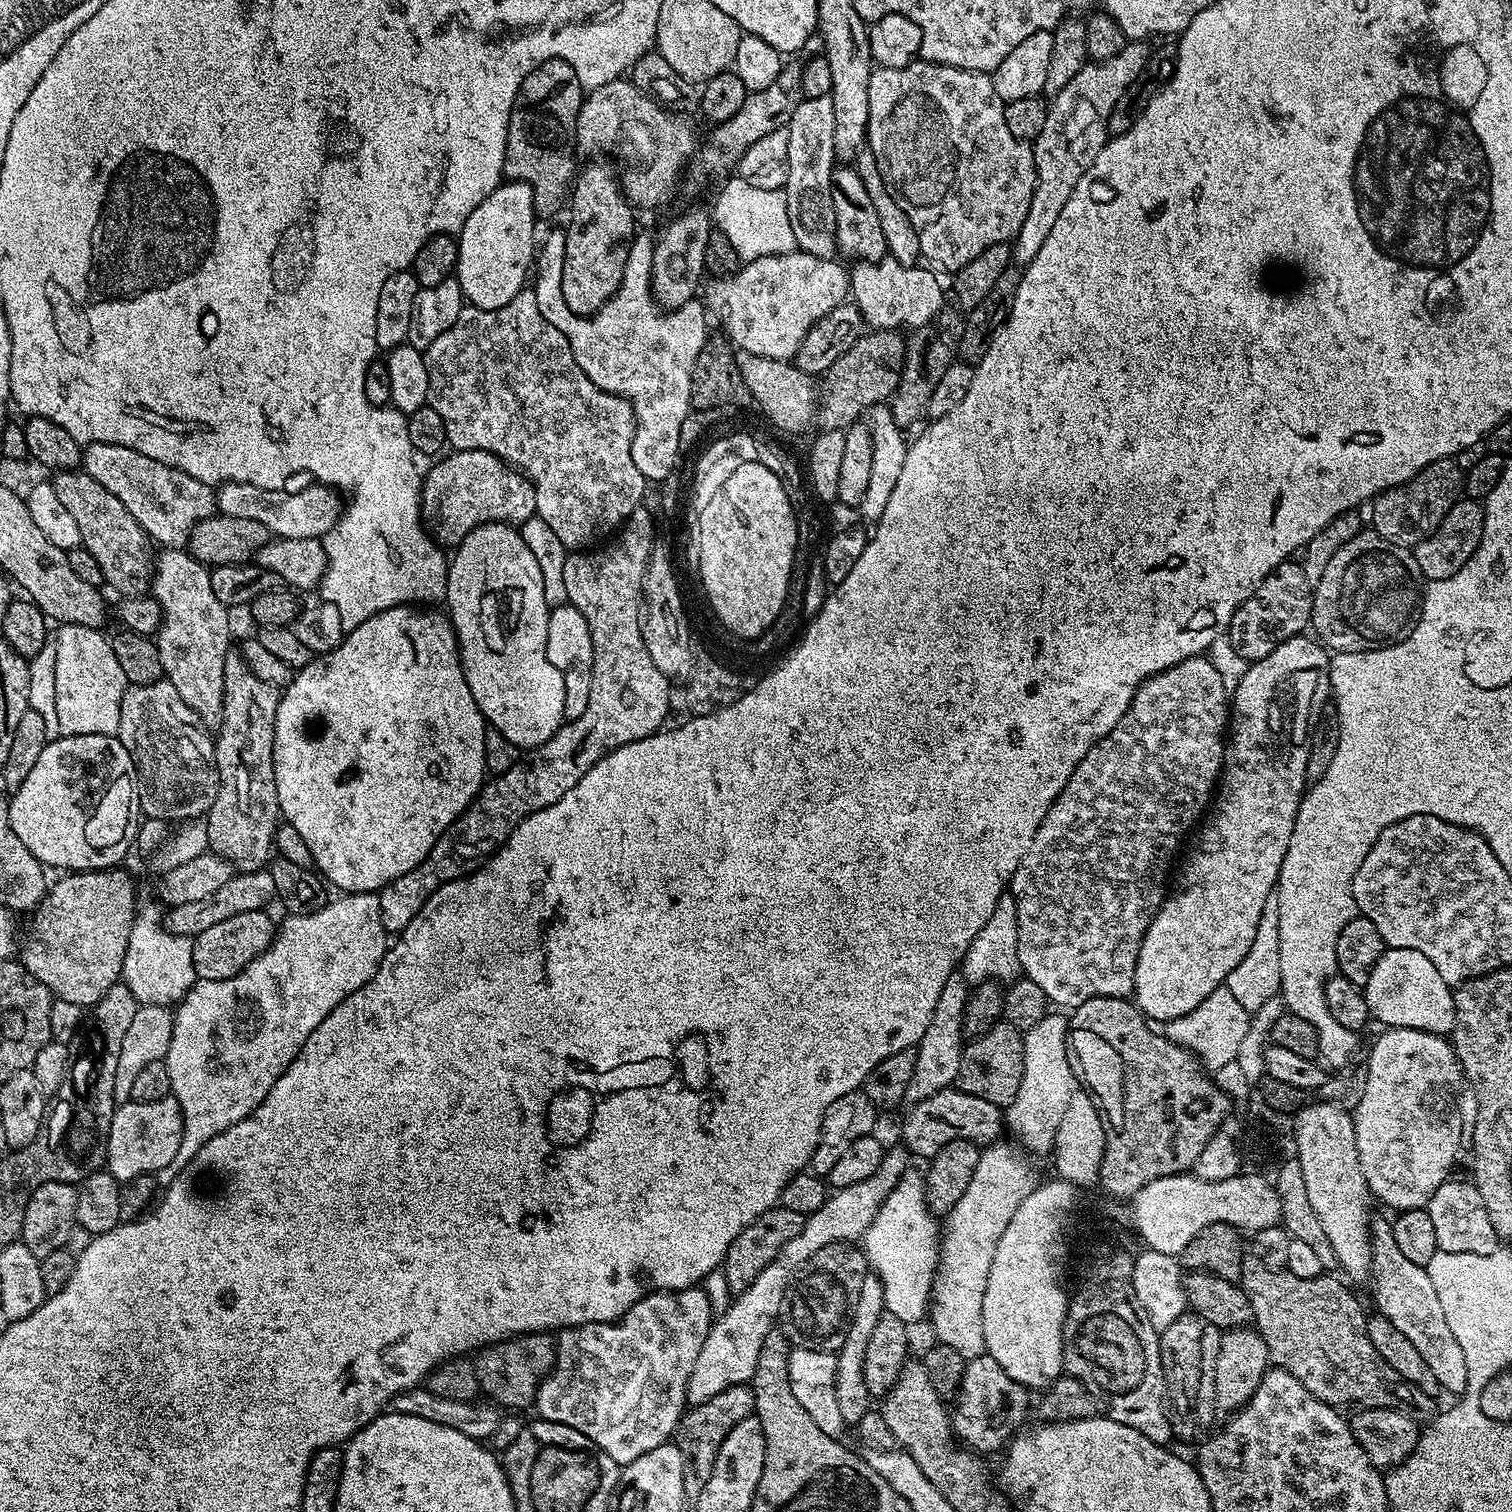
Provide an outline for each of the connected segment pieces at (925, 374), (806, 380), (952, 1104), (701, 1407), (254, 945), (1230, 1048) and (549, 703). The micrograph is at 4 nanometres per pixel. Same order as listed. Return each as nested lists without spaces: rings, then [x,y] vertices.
[[[941,311],[935,320],[915,329],[907,337],[900,385],[896,387],[896,394],[890,401],[892,417],[901,430],[908,430],[911,424],[916,424],[928,416],[930,394],[934,394],[938,378],[942,378],[944,369],[957,359],[956,347],[959,345],[962,320],[960,316],[956,317],[954,313],[948,311]]]
[[[737,351],[734,359],[738,366],[738,374],[742,374],[742,387],[758,407],[764,411],[764,416],[777,428],[780,432],[804,432],[814,424],[816,415],[816,401],[818,399],[818,384],[811,376],[807,376],[805,372],[798,370],[795,363],[784,360],[771,360],[770,358],[762,358],[756,354],[749,352]]]
[[[955,1086],[930,1094],[930,1098],[911,1105],[907,1110],[908,1117],[905,1118],[900,1132],[904,1135],[903,1147],[913,1157],[934,1157],[938,1150],[942,1150],[942,1146],[959,1140],[981,1146],[994,1144],[1001,1139],[1000,1131],[1004,1128],[1001,1105],[986,1102],[986,1098],[974,1098],[974,1094],[966,1094]]]
[[[748,1384],[730,1386],[722,1390],[722,1394],[714,1394],[701,1404],[693,1404],[680,1418],[680,1423],[674,1429],[674,1442],[682,1454],[682,1494],[685,1505],[694,1506],[706,1490],[706,1482],[710,1482],[710,1470],[714,1470],[714,1458],[718,1458],[718,1446],[722,1446],[722,1438],[742,1418],[753,1415],[756,1400],[752,1396],[751,1387]]]
[[[264,910],[234,914],[234,918],[226,918],[226,922],[218,922],[194,937],[192,940],[193,964],[197,981],[234,978],[254,957],[267,952],[278,931],[277,925],[275,923],[272,925],[268,914]]]
[[[1223,984],[1214,993],[1207,995],[1189,1014],[1167,1021],[1162,1031],[1168,1040],[1194,1053],[1205,1069],[1214,1073],[1218,1068],[1235,1060],[1238,1047],[1249,1032],[1250,1020],[1251,1013],[1239,1005],[1234,994]]]
[[[483,524],[478,526],[462,543],[455,545],[452,561],[448,564],[448,608],[446,615],[452,622],[452,629],[456,632],[456,645],[460,648],[460,661],[466,682],[470,686],[470,694],[474,694],[474,702],[478,702],[478,710],[484,715],[487,727],[491,731],[502,734],[506,742],[510,742],[514,747],[521,750],[531,750],[542,746],[547,740],[560,729],[565,723],[564,707],[566,706],[566,685],[562,682],[562,674],[558,674],[558,669],[546,658],[546,626],[548,625],[548,614],[550,603],[548,604],[548,592],[544,589],[546,573],[542,570],[538,558],[534,558],[534,553],[530,546],[526,546],[523,535],[511,524]]]

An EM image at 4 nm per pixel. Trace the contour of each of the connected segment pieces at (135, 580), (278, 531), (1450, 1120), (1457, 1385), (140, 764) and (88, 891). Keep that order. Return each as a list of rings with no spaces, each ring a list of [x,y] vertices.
[[[83,470],[58,472],[51,477],[51,484],[67,512],[75,519],[80,531],[81,545],[94,554],[98,566],[102,566],[104,584],[120,592],[121,597],[142,596],[149,591],[154,575],[154,551],[148,535],[138,526],[134,514]]]
[[[234,482],[219,485],[216,492],[216,506],[223,515],[230,518],[250,518],[262,522],[268,532],[276,538],[314,538],[320,540],[340,520],[342,500],[329,485],[309,483],[309,488],[288,492],[284,488],[263,488],[250,486],[250,482]]]
[[[1388,1028],[1376,1040],[1366,1060],[1367,1072],[1366,1090],[1363,1091],[1362,1100],[1358,1103],[1352,1121],[1354,1122],[1354,1138],[1358,1146],[1358,1158],[1360,1169],[1368,1183],[1368,1190],[1377,1201],[1389,1204],[1395,1210],[1407,1210],[1409,1208],[1424,1208],[1428,1199],[1442,1186],[1444,1180],[1453,1175],[1452,1167],[1456,1164],[1456,1155],[1460,1152],[1460,1112],[1456,1109],[1456,1087],[1462,1084],[1462,1069],[1456,1061],[1456,1051],[1444,1036],[1435,1036],[1432,1032],[1423,1032],[1413,1028]]]
[[[1373,1219],[1370,1224],[1372,1234],[1372,1270],[1370,1285],[1376,1291],[1376,1304],[1379,1315],[1385,1316],[1406,1339],[1414,1345],[1414,1350],[1430,1365],[1434,1378],[1438,1378],[1445,1393],[1464,1394],[1468,1390],[1468,1371],[1466,1357],[1462,1355],[1462,1346],[1454,1339],[1450,1326],[1446,1326],[1446,1314],[1442,1314],[1442,1302],[1438,1302],[1438,1293],[1434,1291],[1434,1282],[1430,1282],[1427,1267],[1409,1262],[1394,1243],[1391,1223],[1386,1219]]]
[[[163,679],[153,684],[133,684],[126,688],[122,694],[118,735],[136,768],[136,793],[140,799],[140,811],[145,817],[165,822],[199,821],[207,817],[210,806],[214,806],[214,798],[220,792],[214,736],[204,727],[198,714],[194,714],[194,710],[190,710],[190,706],[182,702],[178,690],[174,690],[169,680]]]
[[[124,866],[97,868],[95,872],[64,874],[57,884],[53,883],[36,905],[32,916],[32,937],[23,941],[18,959],[24,968],[42,986],[46,986],[57,1000],[74,1002],[82,1010],[91,1009],[110,990],[121,983],[123,960],[130,944],[131,928],[138,911],[136,884]]]

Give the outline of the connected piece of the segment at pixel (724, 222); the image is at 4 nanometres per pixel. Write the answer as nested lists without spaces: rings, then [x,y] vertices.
[[[728,178],[721,184],[724,185],[716,196],[714,224],[729,238],[741,261],[781,256],[797,251],[794,232],[790,227],[790,214],[786,214],[786,198],[783,191],[758,190],[758,186],[750,186],[750,182],[739,178]]]

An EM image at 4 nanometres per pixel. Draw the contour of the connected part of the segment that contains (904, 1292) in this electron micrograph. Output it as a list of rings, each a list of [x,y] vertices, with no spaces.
[[[909,1170],[904,1177],[890,1190],[886,1202],[878,1210],[874,1222],[862,1237],[862,1251],[871,1267],[874,1275],[882,1282],[882,1294],[884,1295],[884,1310],[894,1314],[903,1324],[915,1325],[915,1320],[925,1319],[930,1308],[932,1299],[932,1281],[936,1275],[936,1266],[940,1262],[940,1241],[942,1239],[942,1228],[937,1217],[928,1209],[924,1203],[924,1178],[918,1171]]]

